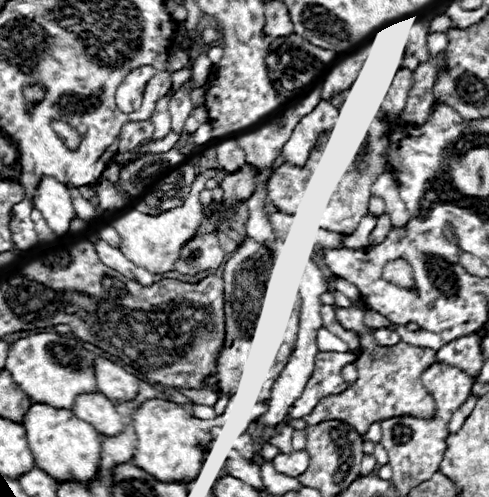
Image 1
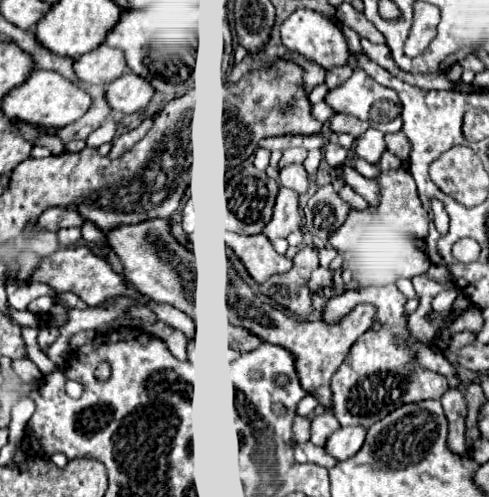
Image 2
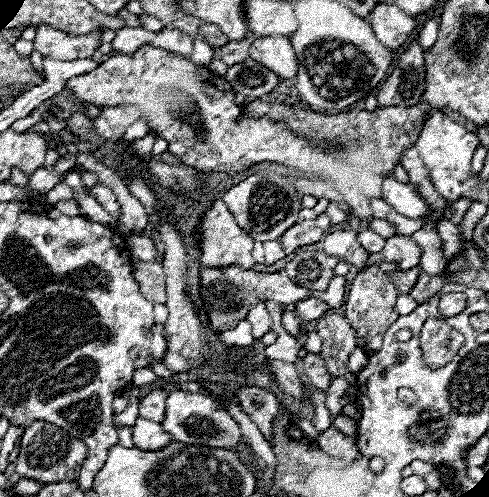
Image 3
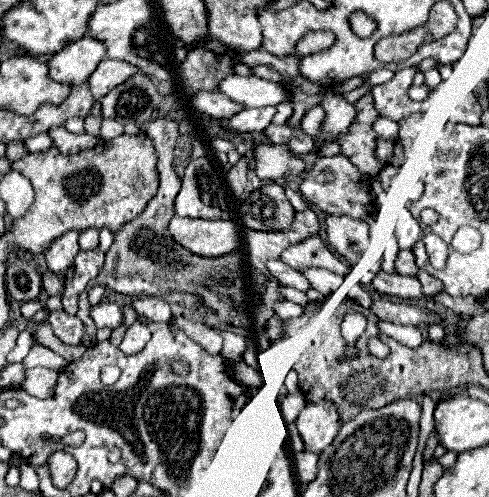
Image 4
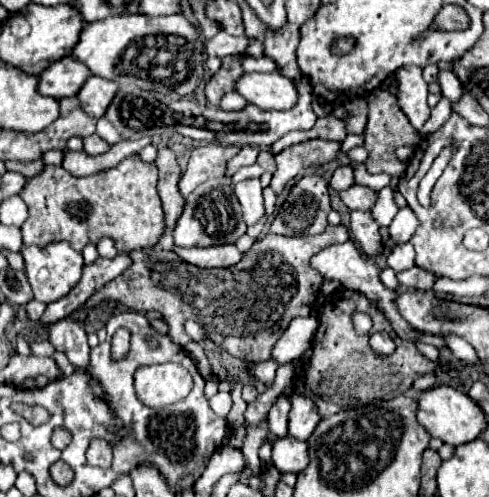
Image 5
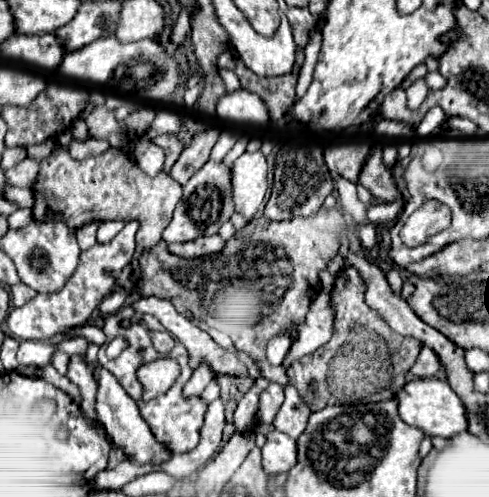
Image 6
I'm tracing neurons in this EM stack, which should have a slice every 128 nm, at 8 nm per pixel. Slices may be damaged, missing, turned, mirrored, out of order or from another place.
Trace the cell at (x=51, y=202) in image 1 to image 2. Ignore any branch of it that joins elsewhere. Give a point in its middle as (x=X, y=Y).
(x=358, y=95)

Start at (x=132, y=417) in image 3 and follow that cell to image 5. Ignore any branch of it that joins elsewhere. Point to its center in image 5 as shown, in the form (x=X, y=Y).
(x=284, y=494)

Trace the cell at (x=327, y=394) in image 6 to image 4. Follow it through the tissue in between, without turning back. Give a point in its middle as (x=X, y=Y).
(x=320, y=358)

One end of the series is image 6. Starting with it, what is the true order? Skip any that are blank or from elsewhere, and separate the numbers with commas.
6, 5, 4, 3, 2, 1

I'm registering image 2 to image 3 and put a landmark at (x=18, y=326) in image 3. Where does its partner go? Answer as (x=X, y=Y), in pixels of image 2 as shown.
(x=127, y=467)

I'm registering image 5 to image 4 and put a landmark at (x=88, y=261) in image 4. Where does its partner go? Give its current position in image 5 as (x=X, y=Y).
(x=88, y=272)

